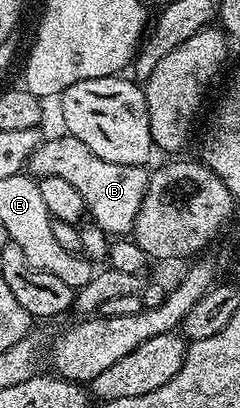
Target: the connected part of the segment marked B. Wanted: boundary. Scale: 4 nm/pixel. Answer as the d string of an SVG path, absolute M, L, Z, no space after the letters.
M61 134L53 140L41 139L26 168L36 178L53 176L70 182L70 186L82 194L87 215L103 232L116 238L131 233L148 185L149 173L141 165L122 166L118 162L106 162L106 158L98 158L86 142L78 142L78 138Z

